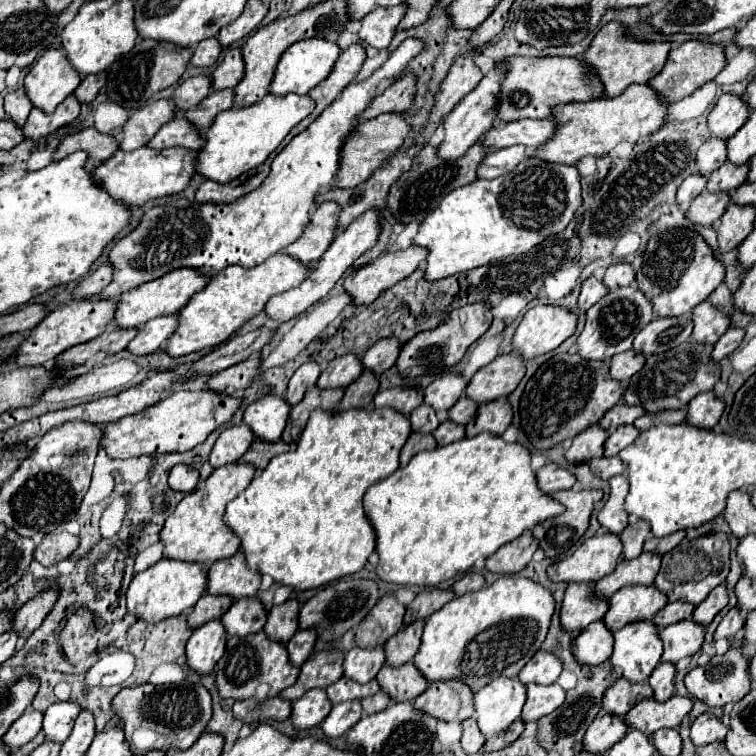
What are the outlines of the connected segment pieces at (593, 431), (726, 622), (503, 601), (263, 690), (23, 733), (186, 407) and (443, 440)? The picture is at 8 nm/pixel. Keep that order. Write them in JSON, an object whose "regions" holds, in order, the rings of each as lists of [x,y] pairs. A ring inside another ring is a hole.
{"regions":[[[[590,425],[586,431],[578,433],[574,437],[572,447],[566,451],[566,459],[570,465],[578,465],[582,461],[590,461],[594,457],[602,457],[604,455],[604,443],[608,439],[608,431],[598,427],[598,425]]],[[[730,609],[730,611],[726,613],[726,617],[722,619],[722,623],[718,625],[718,629],[716,629],[716,633],[714,633],[714,639],[722,639],[722,637],[730,639],[730,637],[734,637],[736,631],[742,629],[742,627],[744,627],[744,619],[742,619],[740,609]]],[[[502,575],[480,591],[454,597],[426,619],[414,665],[428,681],[462,679],[474,689],[500,675],[518,677],[520,669],[540,651],[554,607],[556,601],[546,587],[520,575]]],[[[264,631],[246,635],[246,637],[230,637],[226,643],[224,657],[214,667],[216,685],[222,699],[258,699],[264,701],[268,697],[278,695],[282,689],[296,683],[300,667],[294,667],[288,659],[288,651],[280,641],[266,637]]],[[[26,709],[24,715],[8,729],[8,733],[2,737],[2,741],[12,749],[20,749],[22,745],[26,745],[30,739],[34,739],[42,727],[42,719],[44,713],[42,711],[34,711],[34,709]]],[[[178,389],[172,395],[168,395],[164,401],[154,403],[152,407],[128,415],[116,423],[108,423],[102,429],[102,447],[112,459],[130,459],[130,457],[142,457],[142,455],[162,455],[162,453],[176,453],[176,451],[188,451],[196,445],[200,445],[214,429],[228,423],[234,411],[240,407],[238,397],[228,395],[216,395],[214,391],[202,389],[202,391],[186,391]]],[[[444,421],[440,423],[440,427],[434,431],[434,437],[438,441],[438,445],[448,445],[452,441],[458,441],[462,437],[466,437],[466,427],[458,425],[454,421]]]]}

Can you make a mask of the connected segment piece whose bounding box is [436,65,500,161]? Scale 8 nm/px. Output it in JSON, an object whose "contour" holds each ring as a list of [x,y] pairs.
{"contour":[[[496,65],[484,79],[452,109],[452,113],[444,119],[444,139],[438,145],[436,155],[444,161],[456,161],[460,159],[470,145],[474,145],[488,127],[492,127],[492,121],[496,119],[496,91],[500,89],[500,65]]]}

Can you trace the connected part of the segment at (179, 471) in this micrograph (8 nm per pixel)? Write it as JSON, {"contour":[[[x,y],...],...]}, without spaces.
{"contour":[[[176,465],[172,471],[170,471],[170,487],[174,491],[182,491],[182,493],[190,493],[196,489],[196,483],[200,479],[200,473],[188,465]]]}

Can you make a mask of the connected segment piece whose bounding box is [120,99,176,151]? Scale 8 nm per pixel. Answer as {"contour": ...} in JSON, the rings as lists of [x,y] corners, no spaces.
{"contour":[[[160,99],[154,103],[148,103],[146,107],[134,111],[128,121],[122,127],[122,141],[120,149],[122,151],[134,151],[140,149],[152,139],[152,135],[170,119],[174,119],[176,107],[172,101]]]}

